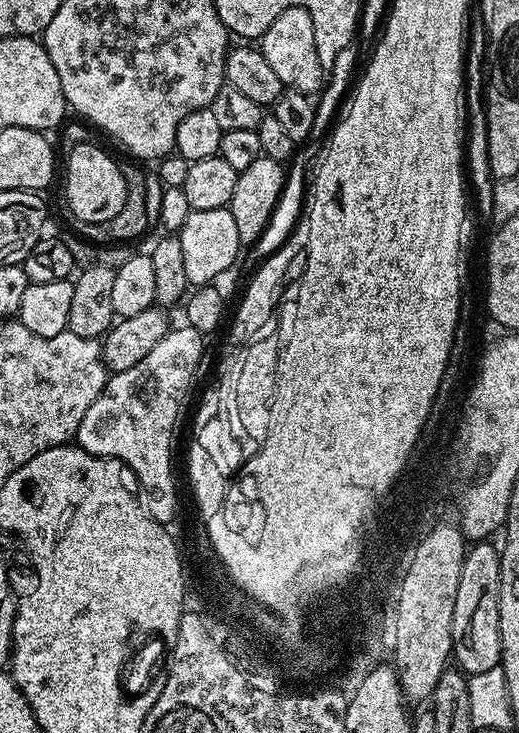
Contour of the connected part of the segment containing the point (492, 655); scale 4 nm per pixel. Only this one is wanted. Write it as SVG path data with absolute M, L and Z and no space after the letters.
M476 542L464 553L458 595L454 598L451 659L459 671L469 677L501 666L500 633L500 554L492 542Z

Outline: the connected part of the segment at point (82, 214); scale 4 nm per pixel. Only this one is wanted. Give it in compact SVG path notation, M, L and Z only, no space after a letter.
M76 144L68 152L68 161L62 164L62 180L64 176L64 196L68 199L68 208L76 220L87 226L105 224L118 210L122 210L122 202L126 202L126 178L123 167L108 152L103 152L96 144Z

